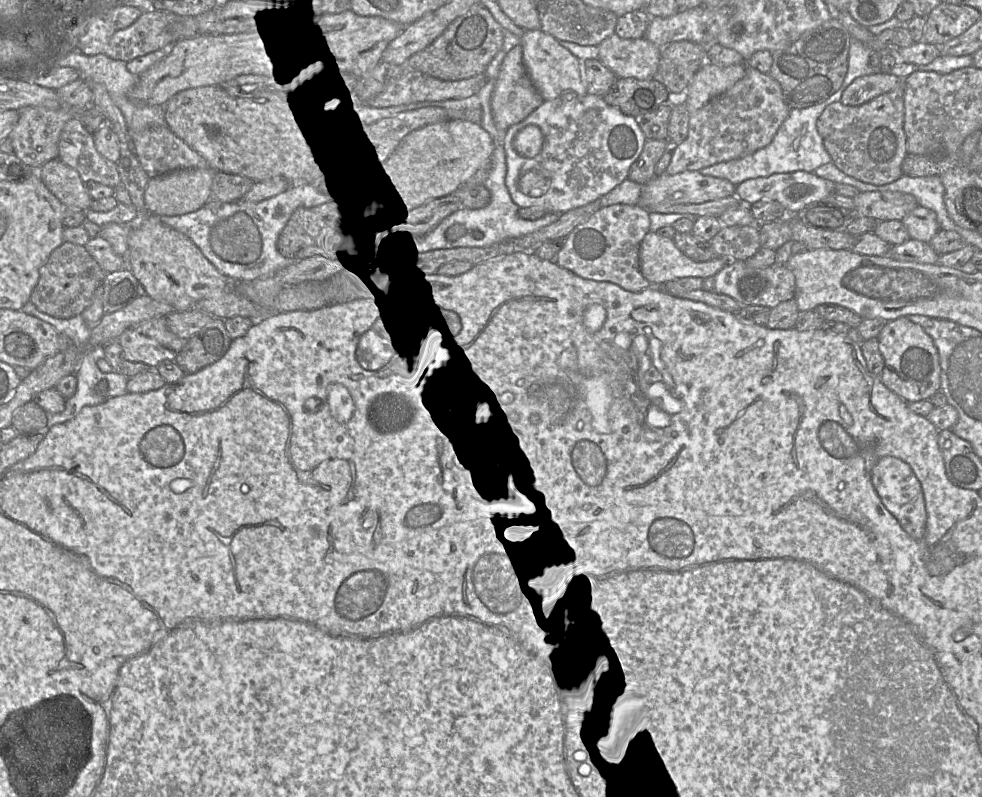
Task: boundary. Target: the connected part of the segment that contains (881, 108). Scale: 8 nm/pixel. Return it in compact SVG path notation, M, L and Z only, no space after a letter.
M903 82L895 89L858 106L845 105L841 101L829 104L817 119L816 126L832 162L842 172L865 183L884 185L898 180L903 175L902 163L908 154L904 114Z

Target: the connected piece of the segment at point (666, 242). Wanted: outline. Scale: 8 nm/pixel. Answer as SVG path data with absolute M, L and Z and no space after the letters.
M648 231L639 248L640 271L651 286L681 277L700 277L705 279L719 272L729 262L721 257L697 262L683 254L673 239L661 237Z

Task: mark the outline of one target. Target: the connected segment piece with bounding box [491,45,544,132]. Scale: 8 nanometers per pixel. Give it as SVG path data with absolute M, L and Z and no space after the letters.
M522 46L513 47L503 59L491 97L492 116L497 129L506 132L510 126L526 119L543 101L526 71Z

